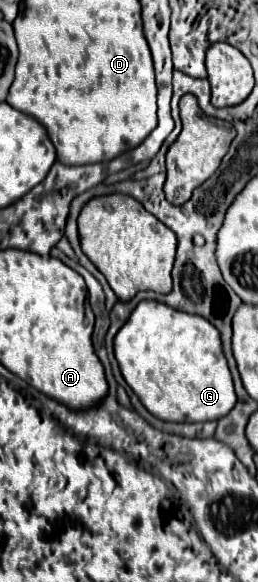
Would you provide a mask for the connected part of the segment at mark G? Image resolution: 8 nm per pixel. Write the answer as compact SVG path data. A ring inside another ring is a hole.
M142 301L118 331L114 353L126 383L144 407L162 421L216 421L236 405L220 333L208 319L166 307L158 301Z

